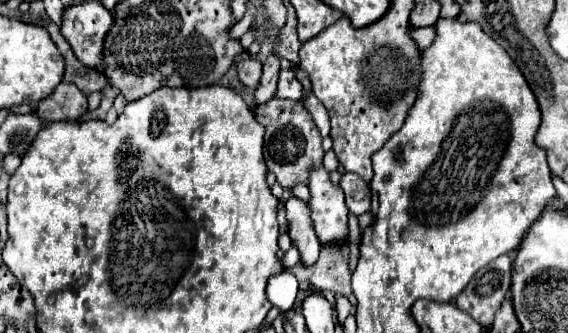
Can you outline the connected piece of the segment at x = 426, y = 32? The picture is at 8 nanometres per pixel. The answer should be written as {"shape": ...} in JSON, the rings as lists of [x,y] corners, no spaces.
{"shape":[[[435,26],[419,28],[419,32],[413,30],[411,36],[413,36],[413,40],[417,42],[417,46],[419,46],[421,50],[425,50],[425,48],[429,48],[429,46],[433,44],[433,40],[435,40]]]}

